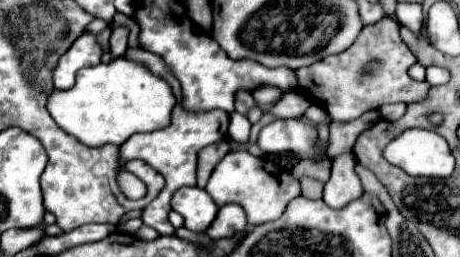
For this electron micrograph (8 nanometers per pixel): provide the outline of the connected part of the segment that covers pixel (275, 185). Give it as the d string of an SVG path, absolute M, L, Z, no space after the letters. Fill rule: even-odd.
M229 152L213 170L205 190L219 208L225 204L239 204L247 214L247 224L255 226L277 220L289 200L299 196L299 182L293 180L285 168L269 160L255 158L249 152Z

